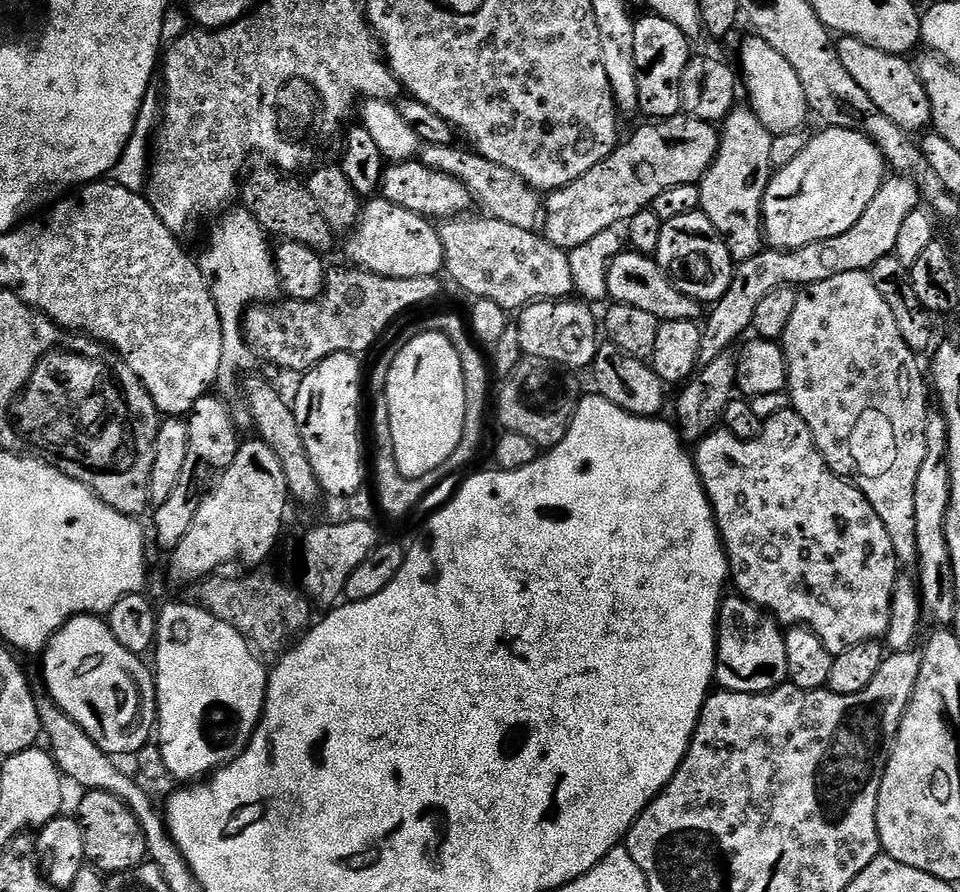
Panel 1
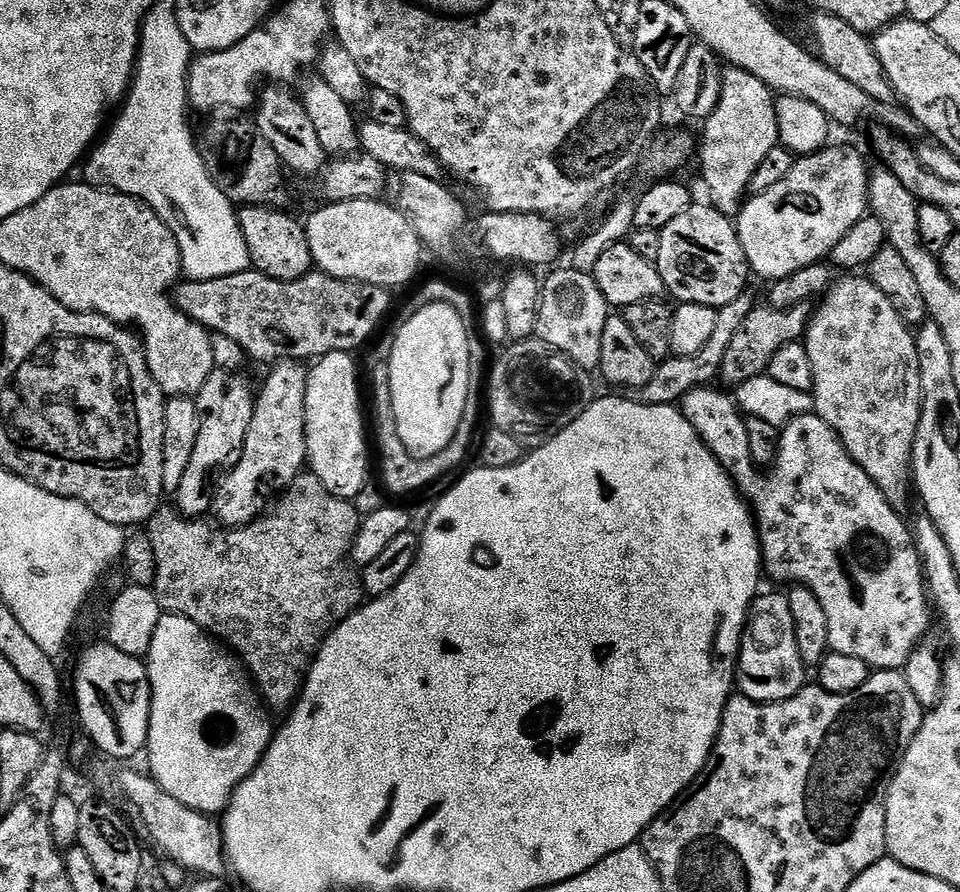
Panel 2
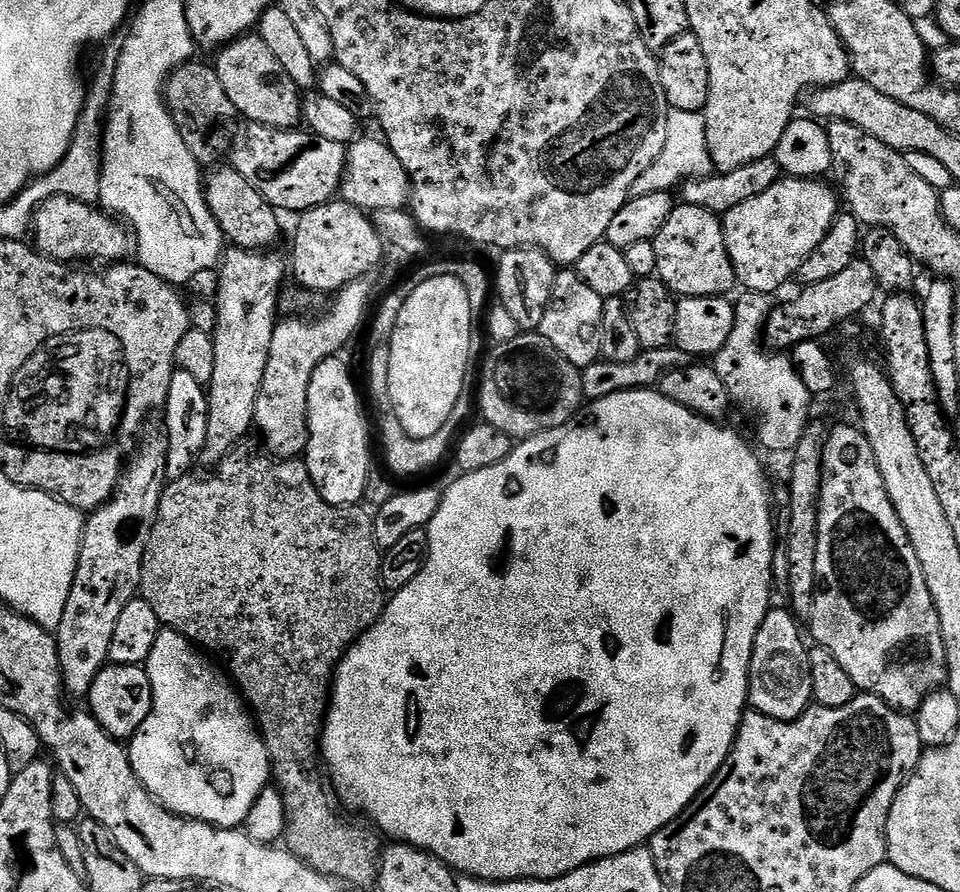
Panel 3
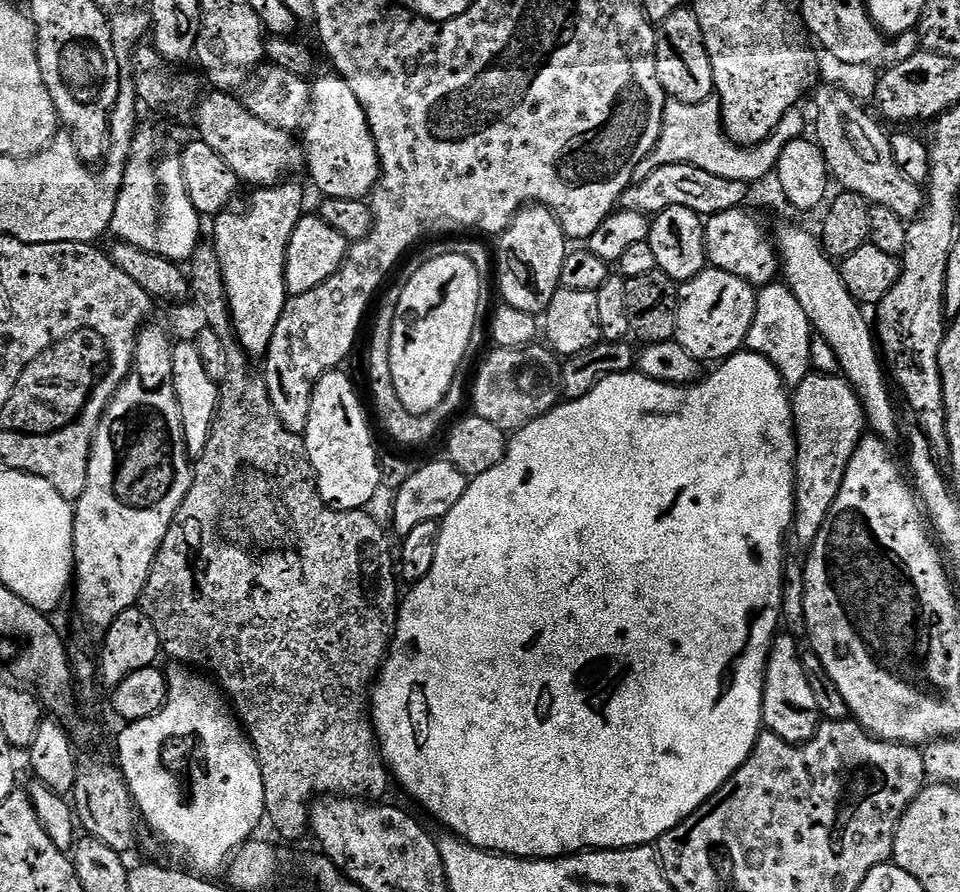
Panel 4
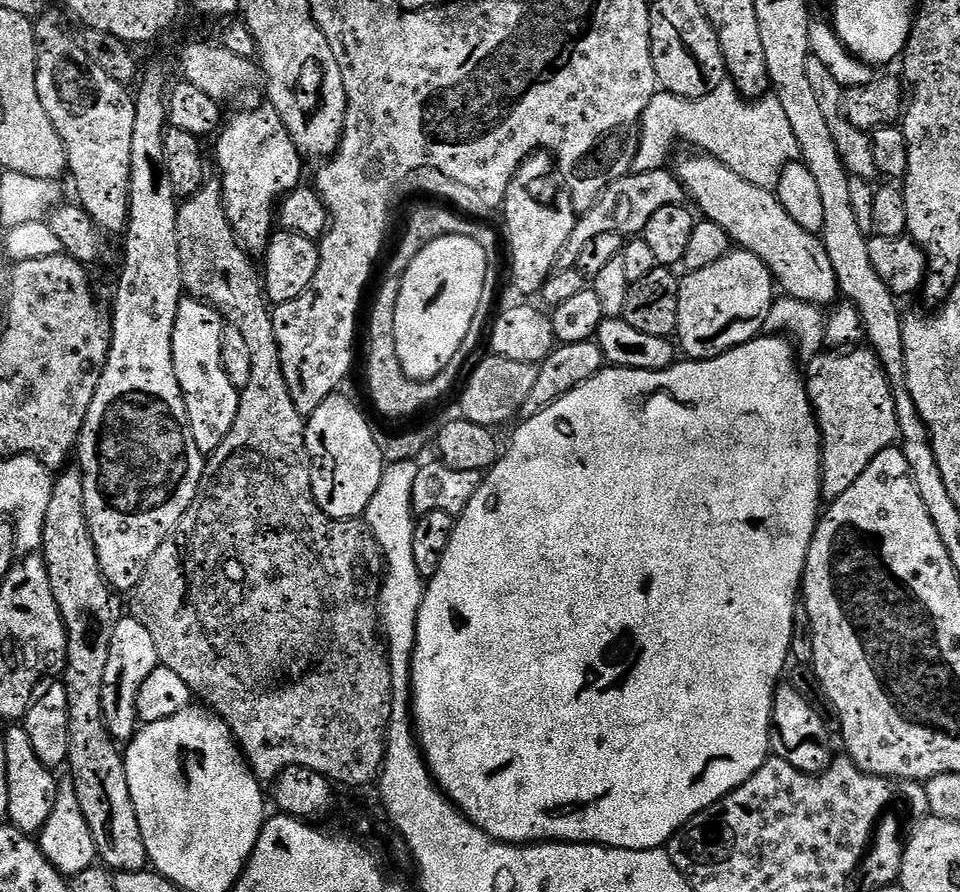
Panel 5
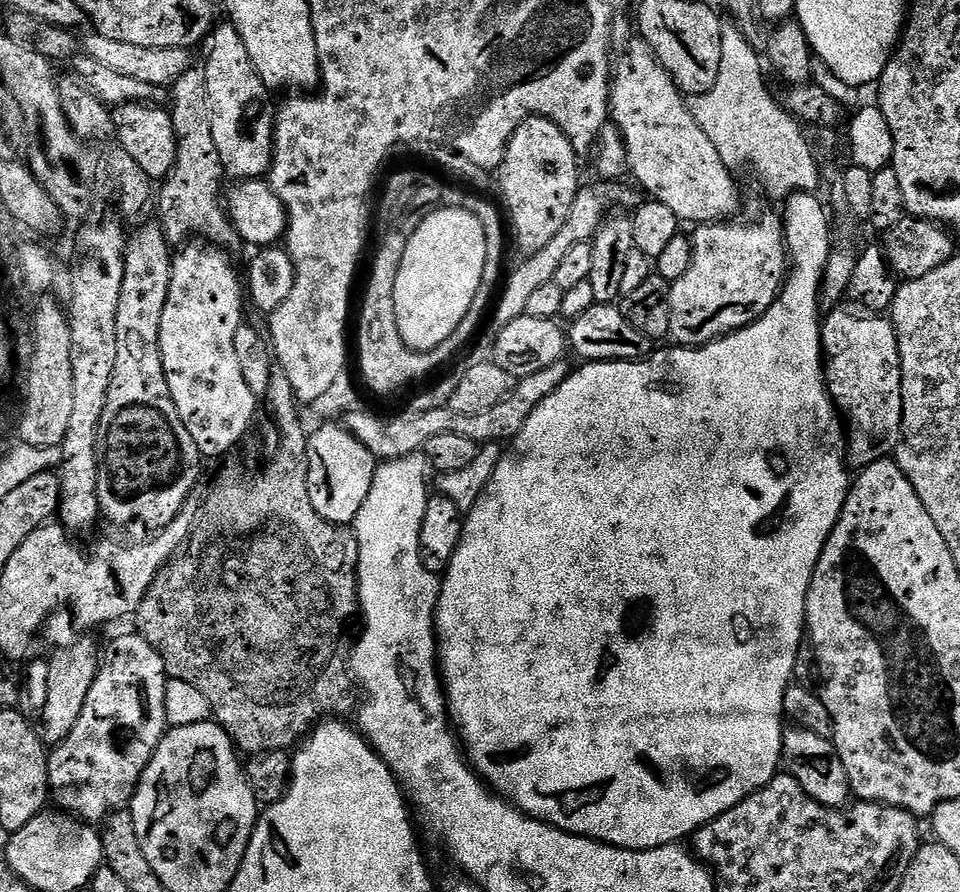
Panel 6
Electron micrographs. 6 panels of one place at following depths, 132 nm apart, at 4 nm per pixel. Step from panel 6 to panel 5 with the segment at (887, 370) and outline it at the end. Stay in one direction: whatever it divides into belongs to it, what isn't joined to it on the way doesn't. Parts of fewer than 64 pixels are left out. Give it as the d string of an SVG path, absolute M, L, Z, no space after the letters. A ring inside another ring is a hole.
M864 346L857 348L854 352L842 352L839 354L827 350L821 352L820 355L807 361L806 383L808 386L808 400L812 404L816 421L820 427L820 495L825 501L831 502L842 494L846 494L846 490L850 490L850 486L854 486L854 482L858 482L859 476L862 475L862 470L866 470L866 466L870 466L870 462L874 458L878 458L878 454L882 454L882 450L893 447L899 441L898 414L892 397L892 384L889 383L888 375L884 373L884 368L880 364L879 358Z

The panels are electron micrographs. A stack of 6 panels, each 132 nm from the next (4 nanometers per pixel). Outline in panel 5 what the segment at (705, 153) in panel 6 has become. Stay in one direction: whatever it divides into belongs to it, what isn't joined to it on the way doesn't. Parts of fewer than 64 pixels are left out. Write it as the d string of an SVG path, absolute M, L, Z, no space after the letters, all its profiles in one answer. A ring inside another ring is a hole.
M695 155L675 166L674 173L684 187L687 199L700 207L699 215L705 221L720 226L733 245L762 258L772 272L773 281L779 287L781 284L787 295L807 304L831 305L837 299L838 289L834 266L819 235L802 230L802 226L798 226L798 222L786 214L773 189L744 181L713 156Z

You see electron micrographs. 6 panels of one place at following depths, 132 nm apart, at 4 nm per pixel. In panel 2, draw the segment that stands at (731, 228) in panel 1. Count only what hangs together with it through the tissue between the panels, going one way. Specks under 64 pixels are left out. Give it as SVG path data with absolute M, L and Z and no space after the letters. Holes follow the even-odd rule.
M725 67L718 106L714 114L703 121L702 128L704 137L698 140L698 156L700 152L700 172L708 187L707 199L722 214L735 217L749 195L749 184L758 166L762 165L770 150L780 144L776 100L772 89L746 70Z

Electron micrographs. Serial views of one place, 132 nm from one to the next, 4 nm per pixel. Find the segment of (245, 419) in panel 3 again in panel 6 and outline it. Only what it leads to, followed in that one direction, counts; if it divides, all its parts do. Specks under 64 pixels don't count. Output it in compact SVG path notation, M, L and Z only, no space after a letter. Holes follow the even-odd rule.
M224 22L219 28L220 25L211 33L212 53L208 64L203 65L212 107L214 142L218 145L224 171L229 177L233 176L233 181L258 180L272 166L272 136L276 132L273 93L262 82L254 62L250 62L246 42L242 42L236 27Z

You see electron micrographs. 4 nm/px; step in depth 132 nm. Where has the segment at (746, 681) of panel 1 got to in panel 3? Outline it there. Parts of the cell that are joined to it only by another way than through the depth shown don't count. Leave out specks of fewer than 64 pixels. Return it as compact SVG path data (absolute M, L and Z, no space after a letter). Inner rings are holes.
M769 608L766 618L762 618L762 626L758 626L758 638L754 638L750 658L748 703L751 711L761 712L775 720L790 721L797 720L807 708L813 707L814 701L808 657L810 648L804 645L797 617L784 608Z

